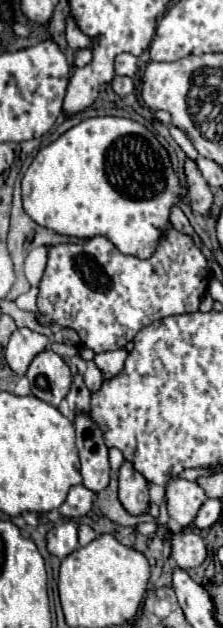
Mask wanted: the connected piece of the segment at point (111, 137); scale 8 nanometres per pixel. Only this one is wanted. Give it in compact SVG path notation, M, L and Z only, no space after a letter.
M113 116L87 118L61 134L49 146L41 148L23 174L21 188L23 208L39 226L75 238L93 238L101 234L107 236L123 254L137 258L149 258L155 252L161 232L171 228L171 206L187 194L187 190L179 186L167 150L157 142L157 138L139 122Z

